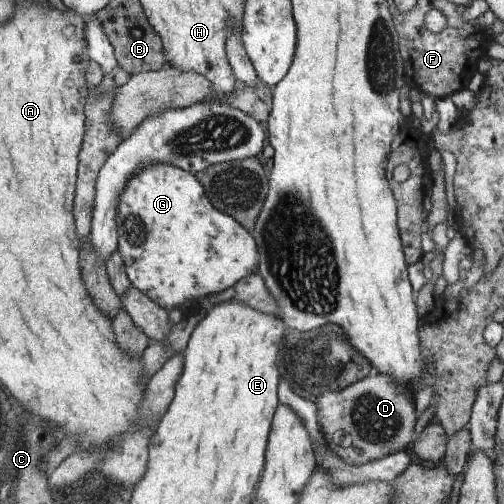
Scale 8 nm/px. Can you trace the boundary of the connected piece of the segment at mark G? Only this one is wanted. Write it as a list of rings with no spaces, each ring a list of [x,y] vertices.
[[[167,163],[145,167],[130,180],[118,208],[118,235],[118,249],[126,260],[132,286],[168,311],[191,298],[199,300],[236,286],[258,268],[258,242],[252,233],[238,220],[215,208],[195,174]]]

